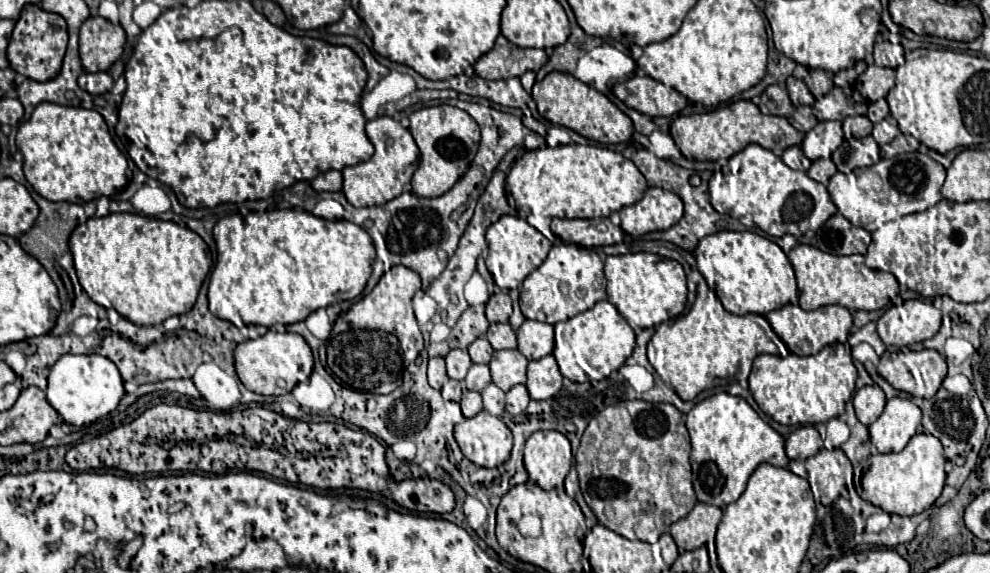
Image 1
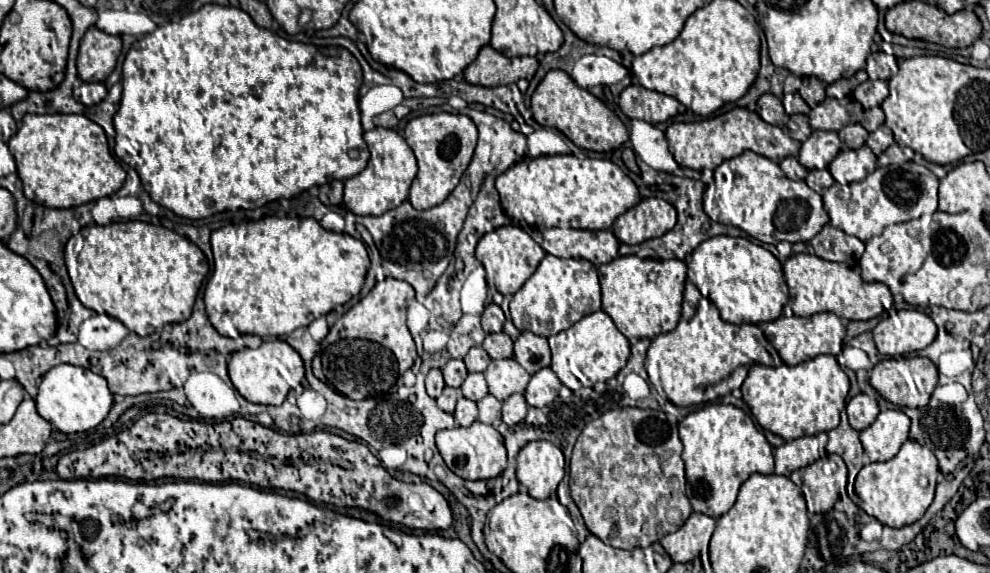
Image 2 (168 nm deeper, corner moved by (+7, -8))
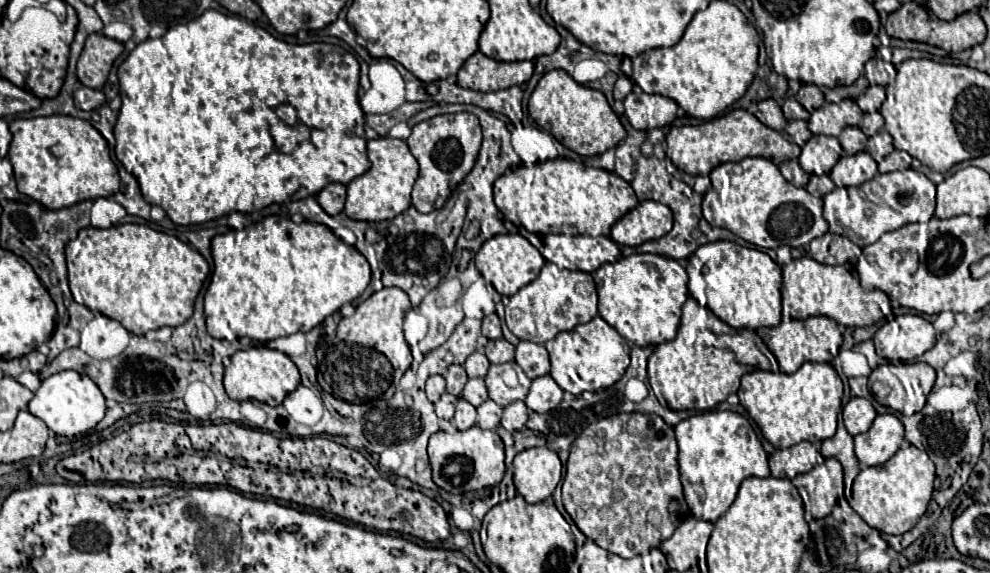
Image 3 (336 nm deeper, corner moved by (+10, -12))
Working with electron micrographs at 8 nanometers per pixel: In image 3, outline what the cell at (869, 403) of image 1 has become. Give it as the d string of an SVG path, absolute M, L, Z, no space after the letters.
M854 397L844 407L842 417L844 417L844 425L846 425L848 433L858 435L858 433L866 433L870 429L872 421L876 417L876 411L868 399Z

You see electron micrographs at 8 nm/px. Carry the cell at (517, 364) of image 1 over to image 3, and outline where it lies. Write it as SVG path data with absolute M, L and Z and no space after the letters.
M502 363L502 365L490 365L486 375L486 387L492 401L496 401L500 407L506 407L512 401L526 399L530 389L530 379L526 373L518 367L518 363Z

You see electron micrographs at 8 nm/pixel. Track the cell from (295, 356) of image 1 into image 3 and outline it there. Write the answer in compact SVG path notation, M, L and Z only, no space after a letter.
M252 347L246 351L236 351L230 357L230 363L224 369L224 387L230 399L234 401L260 401L270 407L276 407L284 401L292 389L296 389L300 383L298 367L292 363L292 359L276 349L268 347Z

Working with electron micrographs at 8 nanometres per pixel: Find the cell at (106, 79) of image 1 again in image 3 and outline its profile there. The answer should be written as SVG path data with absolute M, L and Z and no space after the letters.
M80 87L74 95L74 101L80 109L84 111L92 111L92 109L98 109L100 105L106 103L106 97L100 89L90 89L90 87Z

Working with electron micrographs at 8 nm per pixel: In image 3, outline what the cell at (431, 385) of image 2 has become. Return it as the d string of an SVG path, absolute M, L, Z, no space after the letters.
M442 375L428 377L428 381L426 381L426 395L428 395L428 399L432 403L436 403L444 391L446 391L446 383L444 383Z

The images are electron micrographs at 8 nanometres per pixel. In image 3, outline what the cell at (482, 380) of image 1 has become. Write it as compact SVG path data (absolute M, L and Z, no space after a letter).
M468 379L464 391L462 391L462 397L472 403L474 407L482 405L486 399L488 399L488 393L486 393L486 385L484 385L484 379Z

